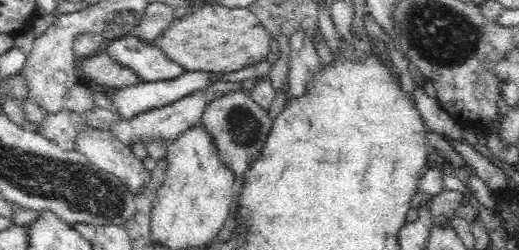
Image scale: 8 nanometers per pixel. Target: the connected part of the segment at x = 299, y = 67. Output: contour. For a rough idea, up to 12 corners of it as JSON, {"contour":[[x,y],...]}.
{"contour":[[307,33],[289,36],[288,103],[303,97],[321,60]]}

